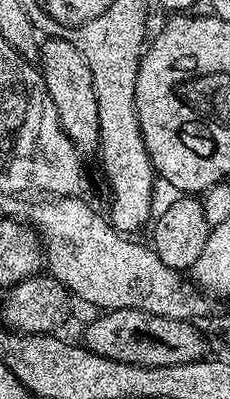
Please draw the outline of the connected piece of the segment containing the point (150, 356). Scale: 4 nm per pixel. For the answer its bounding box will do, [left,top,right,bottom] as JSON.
[84,308,206,368]

